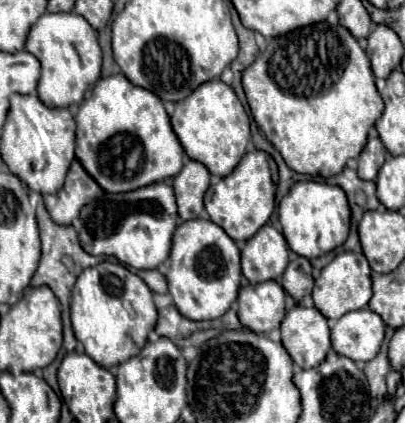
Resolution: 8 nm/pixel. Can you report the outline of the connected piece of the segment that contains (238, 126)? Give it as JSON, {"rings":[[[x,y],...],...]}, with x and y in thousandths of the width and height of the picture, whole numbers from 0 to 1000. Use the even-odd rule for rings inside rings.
{"rings":[[[516,189],[496,199],[462,227],[457,236],[432,246],[432,265],[422,274],[422,298],[432,322],[442,326],[457,364],[472,378],[486,378],[511,392],[511,402],[531,416],[560,416],[590,388],[605,364],[605,350],[620,331],[615,279],[580,227],[575,208],[551,199],[546,189]]]}

